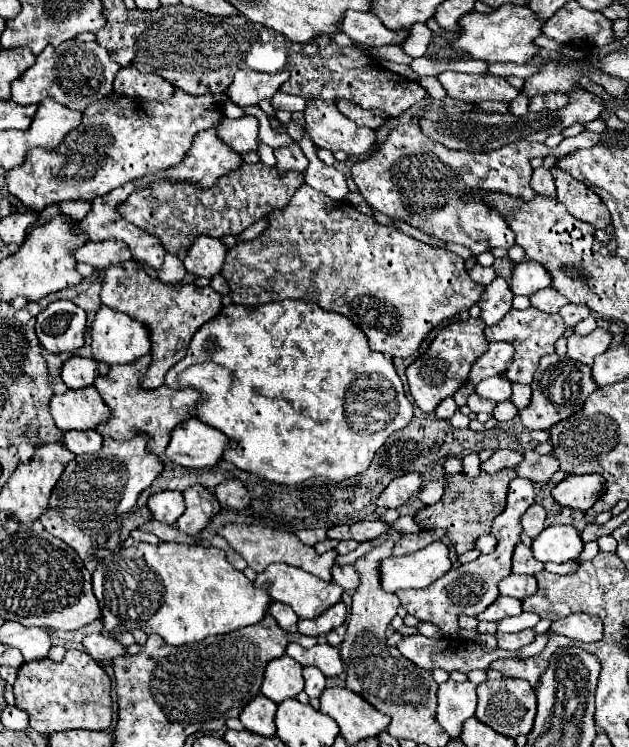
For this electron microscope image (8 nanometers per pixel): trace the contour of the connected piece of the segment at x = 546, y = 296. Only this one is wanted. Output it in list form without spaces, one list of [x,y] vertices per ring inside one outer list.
[[[547,287],[547,289],[541,289],[537,291],[535,295],[529,297],[531,299],[531,305],[545,311],[545,313],[557,313],[565,303],[567,303],[567,297],[563,297],[557,289],[553,287]]]

